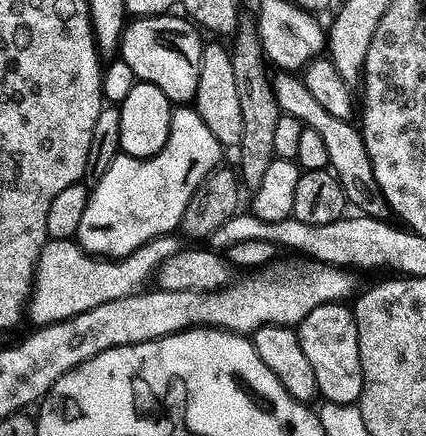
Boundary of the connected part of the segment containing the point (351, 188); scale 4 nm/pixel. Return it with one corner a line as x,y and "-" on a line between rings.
279,72
273,78
276,100
282,113
289,116
297,116
306,129
319,133
324,139
329,151
330,169
333,171
339,183
345,188
348,203
355,206
356,211
362,212
366,217
376,218
382,222
392,217
389,204
384,200
383,193
379,191
379,185
373,172
373,164
369,160
367,145
363,139
358,125
337,120
325,107
317,101
317,96
309,92
309,88
303,83
302,77
295,72

